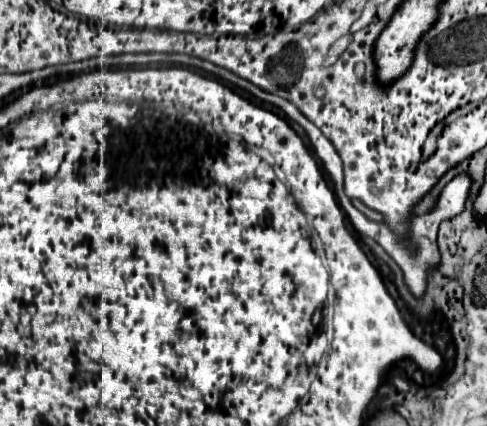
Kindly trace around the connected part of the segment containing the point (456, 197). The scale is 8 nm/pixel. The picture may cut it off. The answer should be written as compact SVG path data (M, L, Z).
M460 174L456 176L440 194L438 206L430 212L430 230L438 234L438 226L442 220L452 218L456 214L460 214L460 210L464 210L464 202L468 198L468 190L470 190L470 176Z

